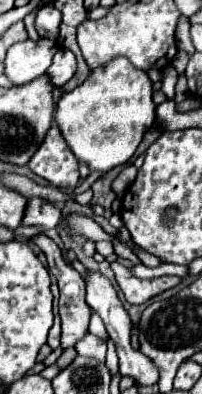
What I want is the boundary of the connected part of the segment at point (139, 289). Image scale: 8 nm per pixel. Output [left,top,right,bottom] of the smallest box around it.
[111,263,181,303]

